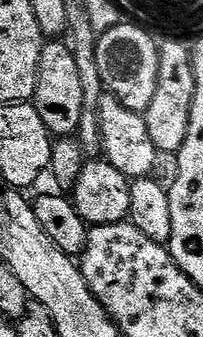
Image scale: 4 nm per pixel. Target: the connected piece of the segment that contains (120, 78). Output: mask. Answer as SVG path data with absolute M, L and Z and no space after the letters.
M122 21L118 25L114 25L114 29L99 35L96 41L98 73L104 82L105 92L115 97L118 101L122 101L122 105L126 105L126 109L141 113L146 109L150 109L150 101L154 97L154 89L158 89L158 43L155 38L152 40L143 30L147 31L139 22Z

